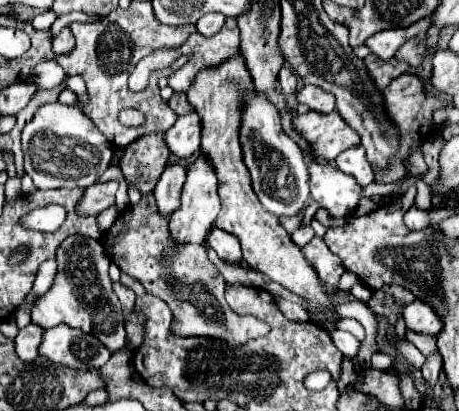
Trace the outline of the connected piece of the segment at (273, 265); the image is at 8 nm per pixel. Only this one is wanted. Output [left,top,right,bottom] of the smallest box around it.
[187,56,341,330]

